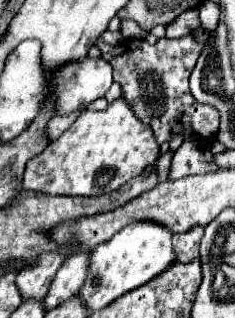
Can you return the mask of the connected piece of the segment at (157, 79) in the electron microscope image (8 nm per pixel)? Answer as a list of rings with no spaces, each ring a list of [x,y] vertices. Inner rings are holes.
[[[190,35],[182,39],[158,39],[150,45],[144,39],[132,39],[110,47],[98,39],[96,43],[106,61],[114,61],[114,81],[122,85],[122,95],[130,101],[134,113],[154,129],[156,141],[170,141],[176,133],[184,133],[184,139],[202,137],[208,139],[218,131],[218,109],[198,103],[188,87],[190,73],[196,65],[196,59],[204,43],[194,41]]]

